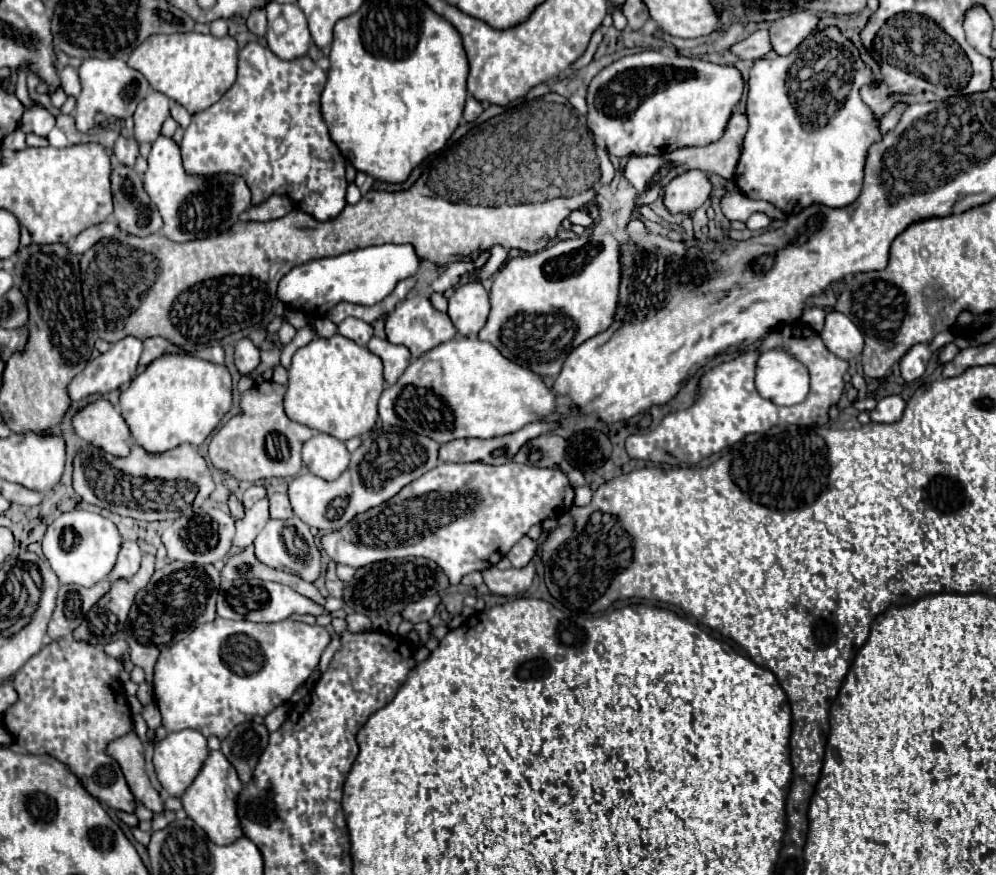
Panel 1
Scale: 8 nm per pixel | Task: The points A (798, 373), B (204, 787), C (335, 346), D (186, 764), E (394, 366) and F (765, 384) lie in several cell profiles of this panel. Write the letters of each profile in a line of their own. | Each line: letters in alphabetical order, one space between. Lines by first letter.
A F
B
C
D
E

